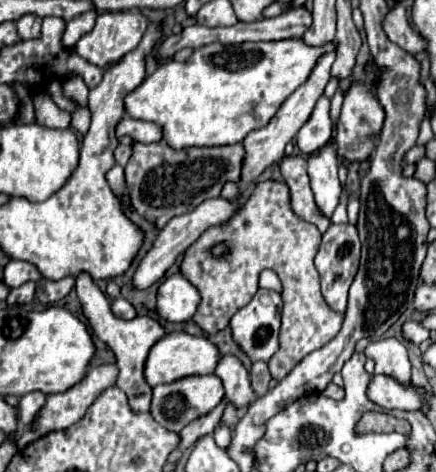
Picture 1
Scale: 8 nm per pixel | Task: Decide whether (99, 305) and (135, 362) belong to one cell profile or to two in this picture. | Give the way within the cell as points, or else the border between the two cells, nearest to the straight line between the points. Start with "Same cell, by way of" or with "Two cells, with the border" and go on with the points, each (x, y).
Same cell, by way of (127, 351)

